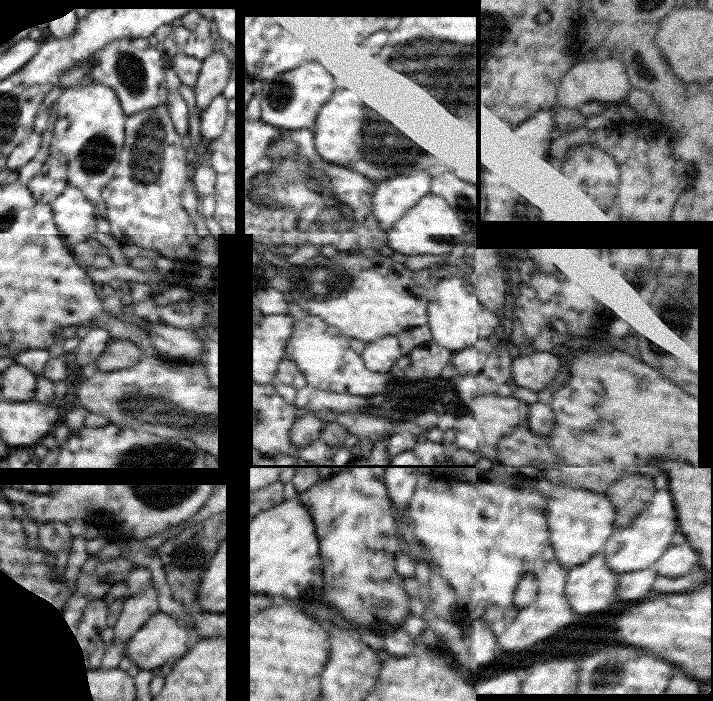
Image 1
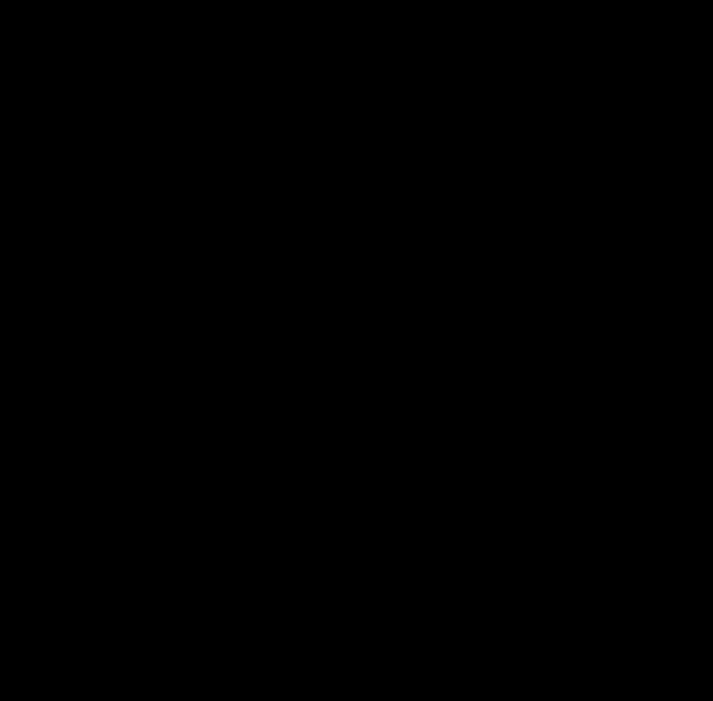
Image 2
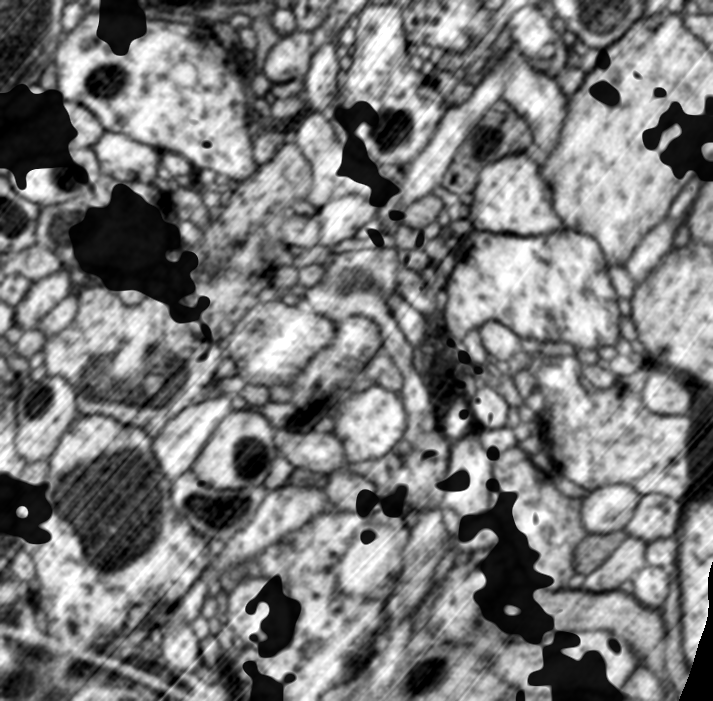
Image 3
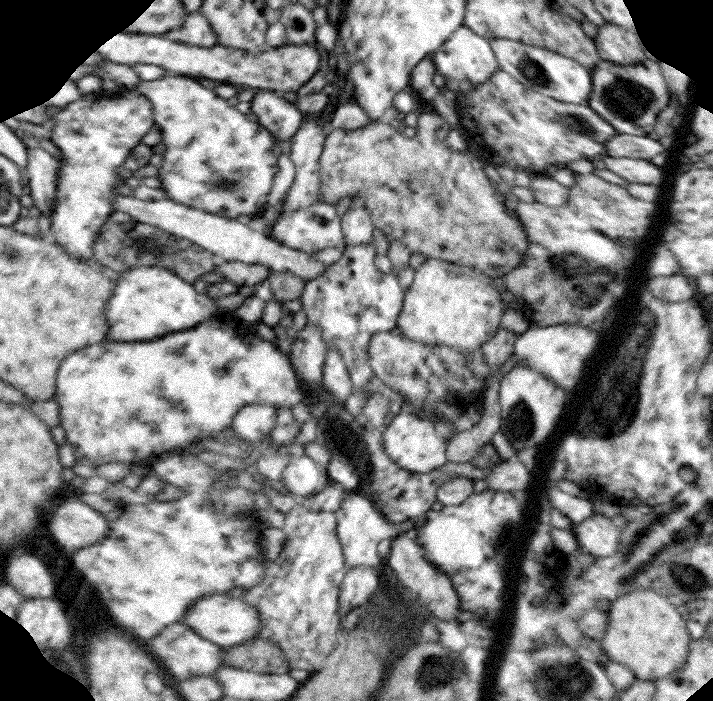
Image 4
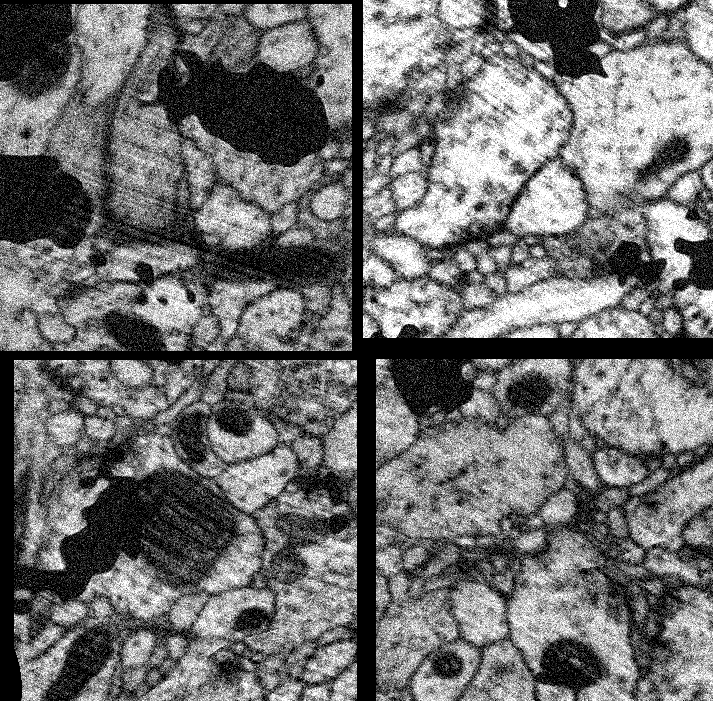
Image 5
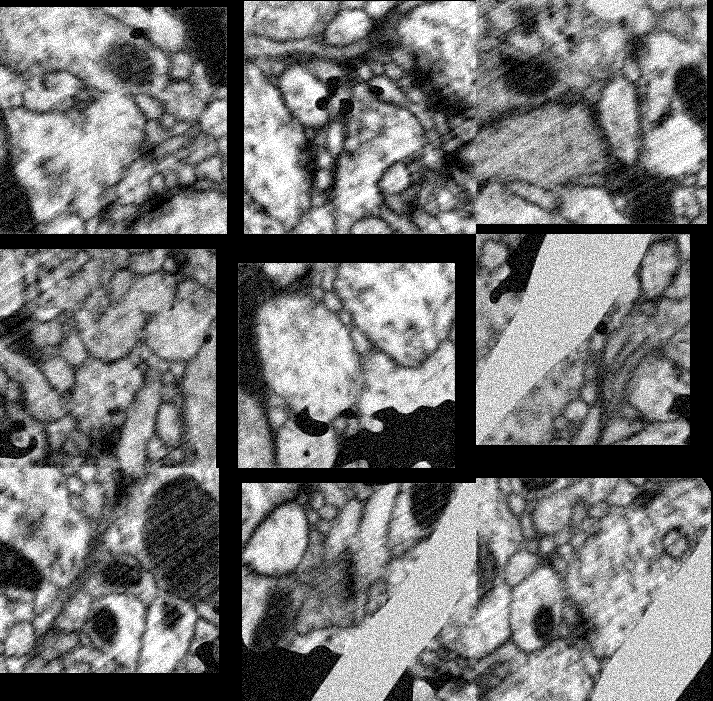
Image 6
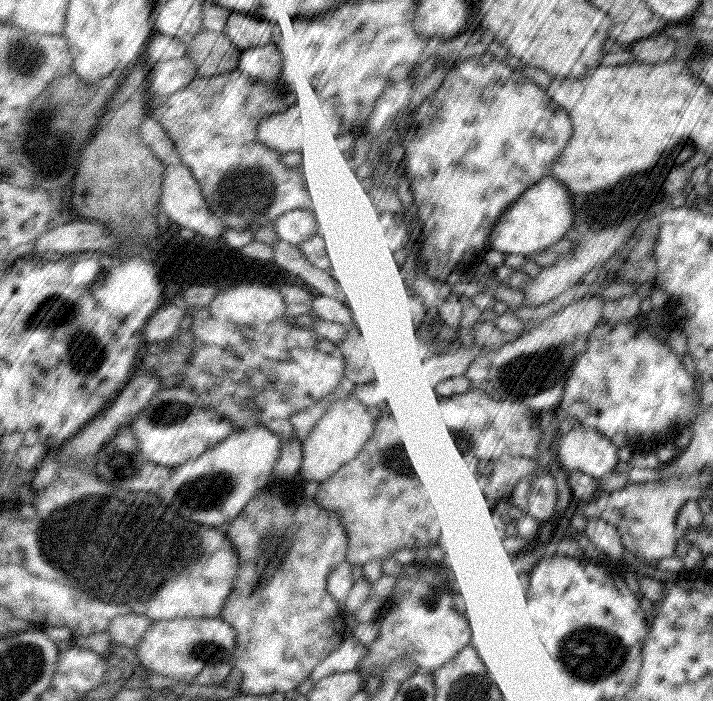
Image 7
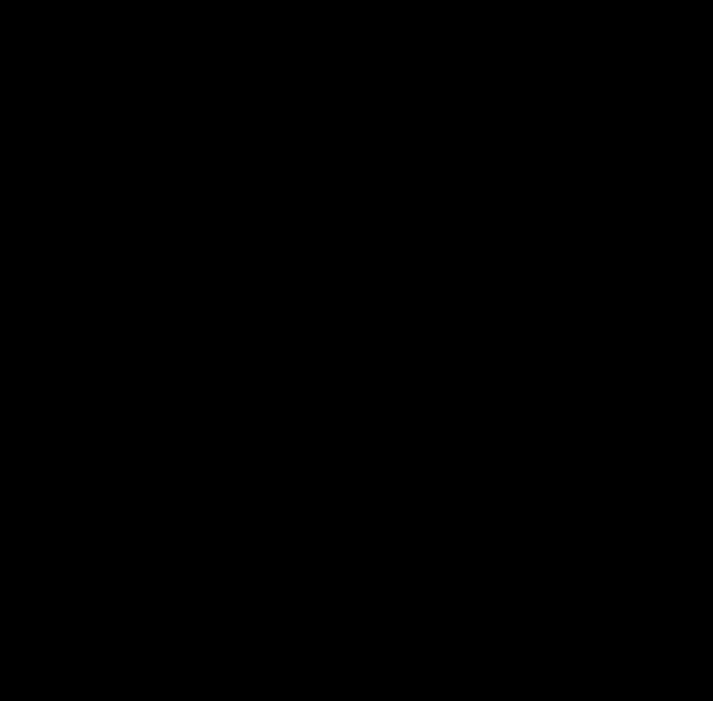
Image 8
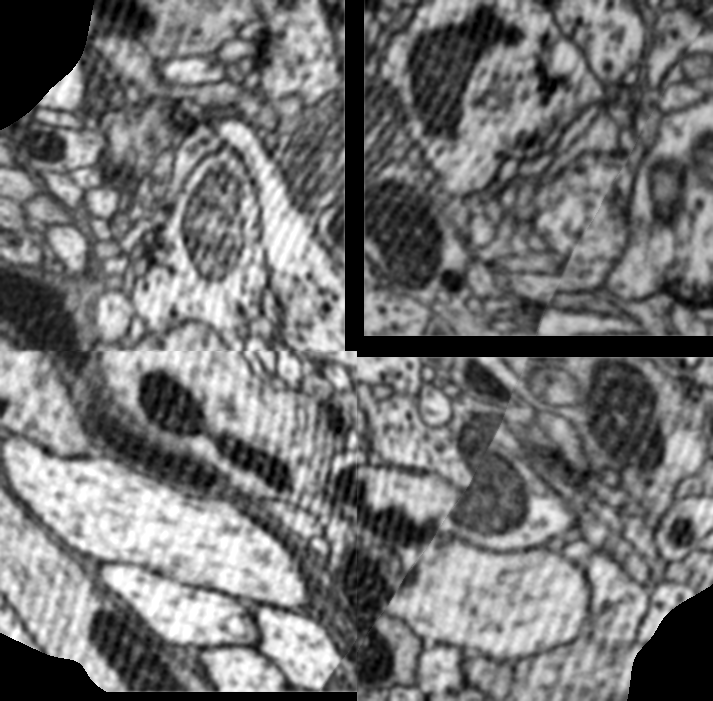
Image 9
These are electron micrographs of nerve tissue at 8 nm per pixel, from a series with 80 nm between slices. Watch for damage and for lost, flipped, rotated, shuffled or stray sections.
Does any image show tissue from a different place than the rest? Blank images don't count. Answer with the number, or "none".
9

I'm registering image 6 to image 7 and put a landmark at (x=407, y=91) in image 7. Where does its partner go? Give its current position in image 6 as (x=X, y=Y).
(x=126, y=199)

